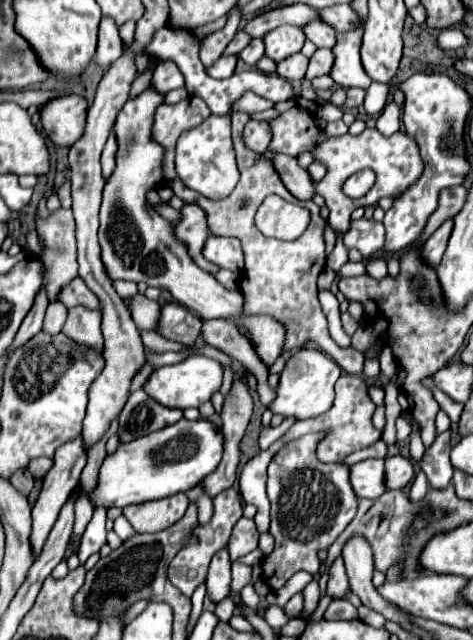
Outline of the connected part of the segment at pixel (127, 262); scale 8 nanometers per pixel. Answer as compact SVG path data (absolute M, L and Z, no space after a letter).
M145 89L137 99L131 99L119 111L115 121L117 133L117 167L103 189L103 203L99 213L99 245L101 261L107 267L107 277L125 281L143 281L149 287L165 289L183 307L197 313L203 321L225 319L233 321L235 327L243 327L249 333L249 341L265 365L281 355L285 345L285 327L267 315L245 315L243 313L243 293L225 289L211 273L199 269L187 255L187 247L175 241L171 221L163 219L147 203L145 193L155 189L161 181L161 159L163 147L151 141L151 121L155 109L163 103L163 95L155 89Z

